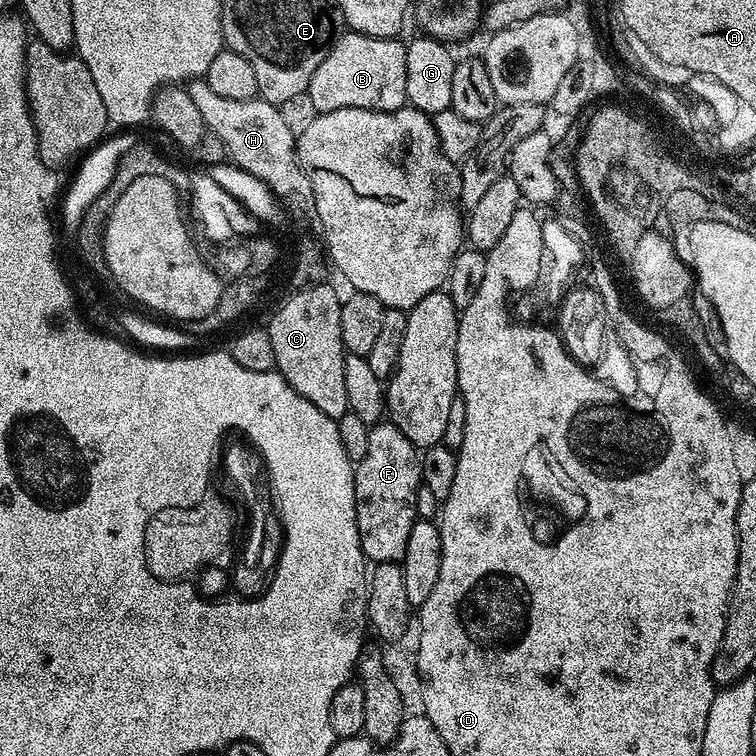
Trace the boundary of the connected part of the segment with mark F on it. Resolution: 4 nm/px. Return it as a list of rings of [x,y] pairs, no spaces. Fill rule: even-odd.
[[[381,422],[369,427],[366,456],[354,468],[354,498],[360,545],[365,561],[373,565],[400,564],[404,559],[406,541],[418,518],[416,499],[422,483],[420,458],[421,453],[396,424]]]

